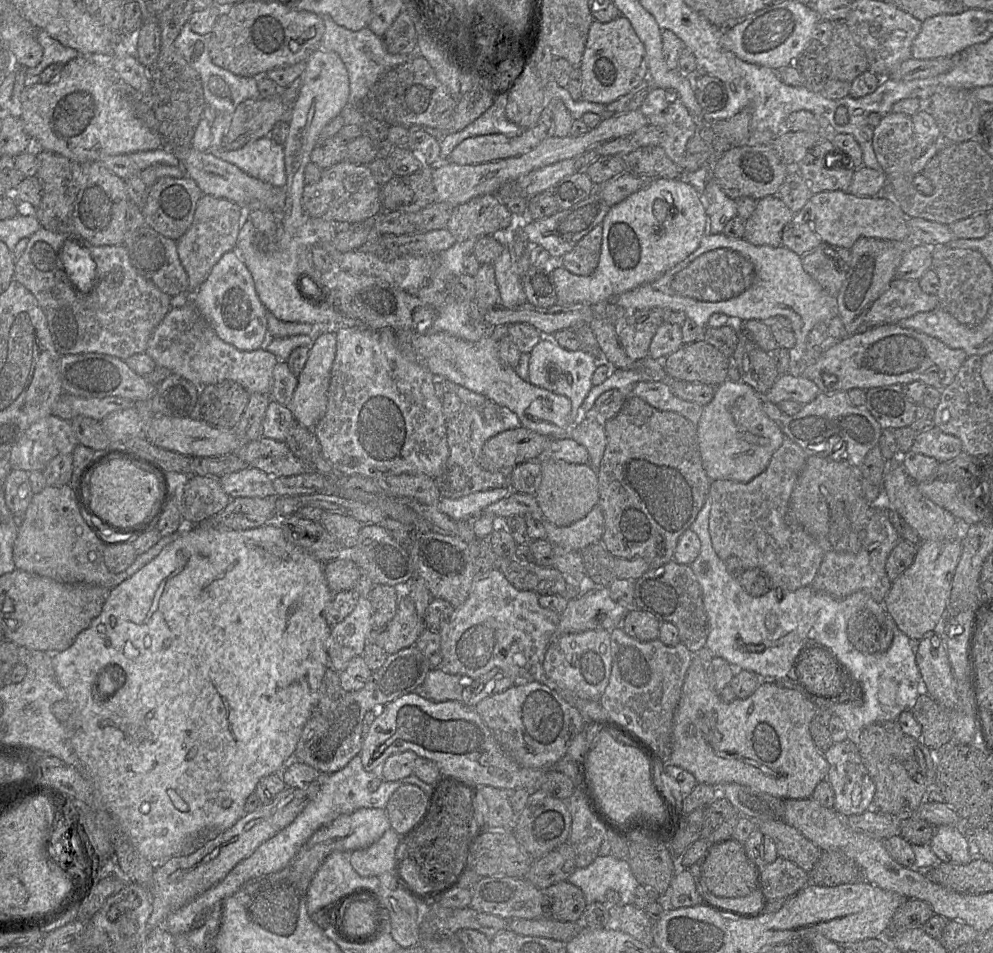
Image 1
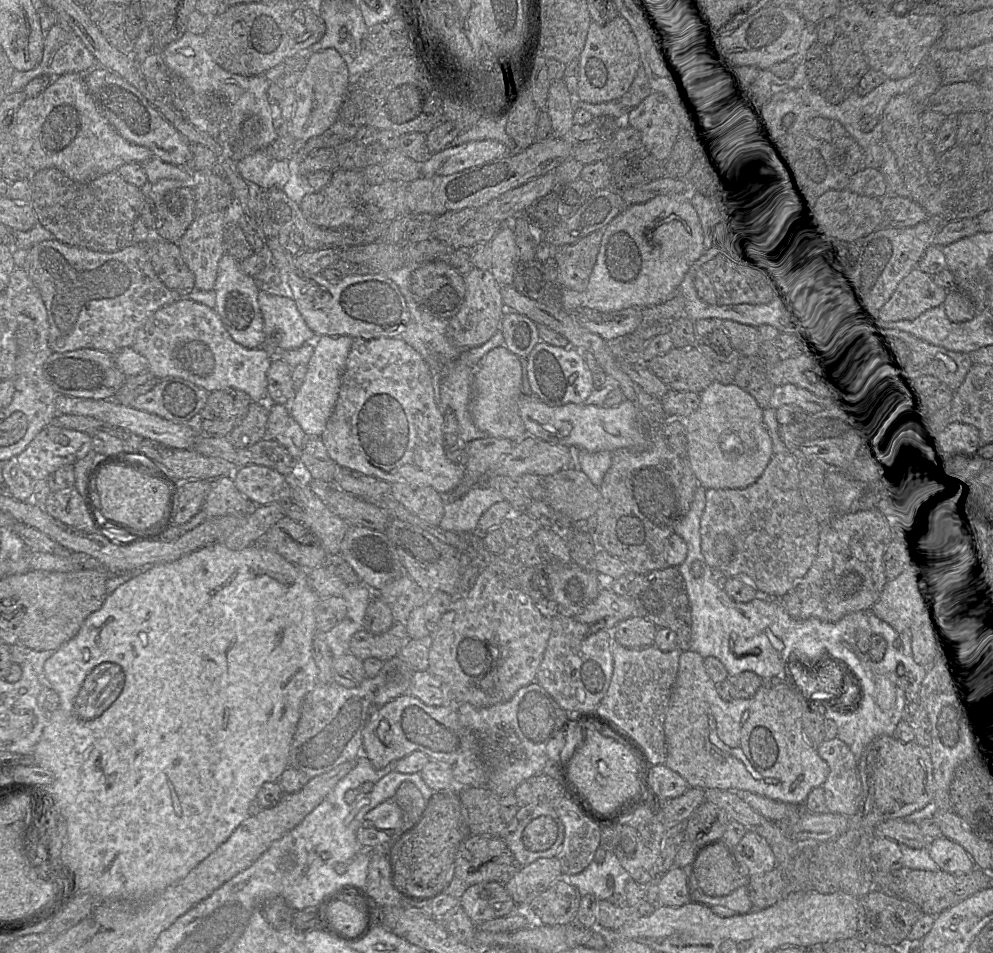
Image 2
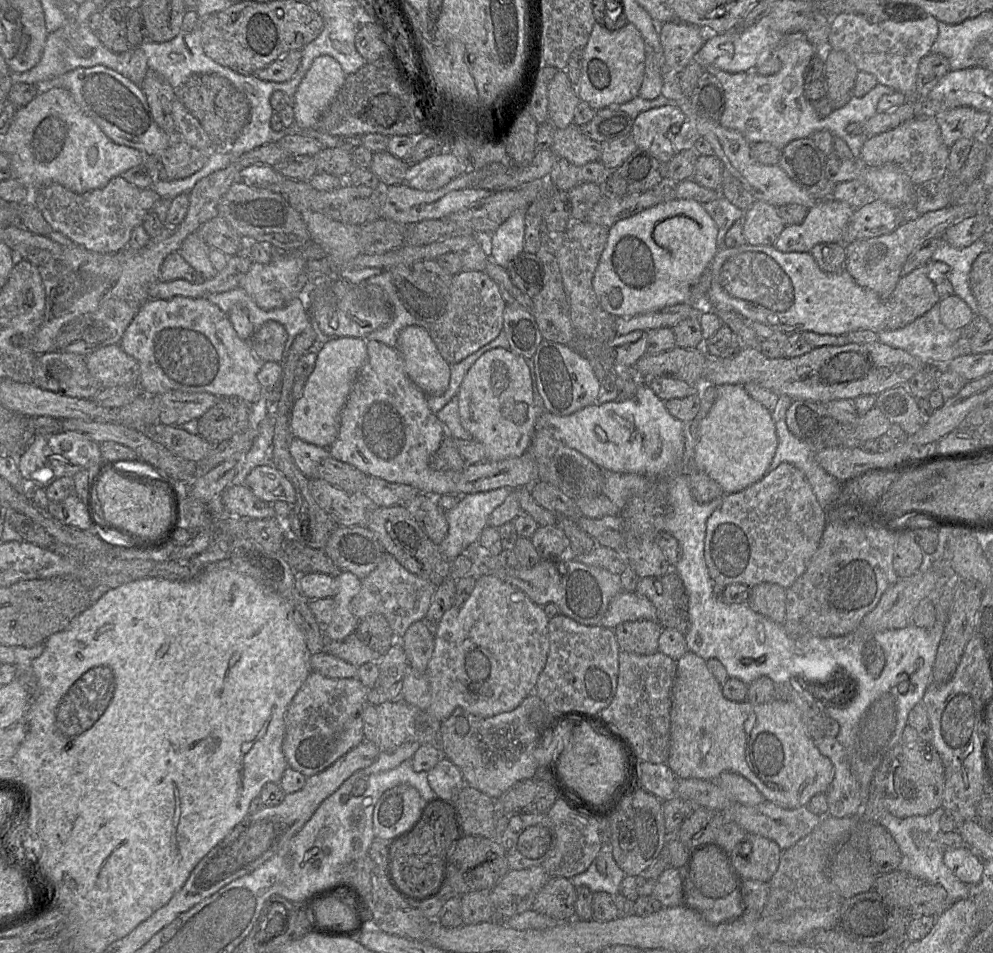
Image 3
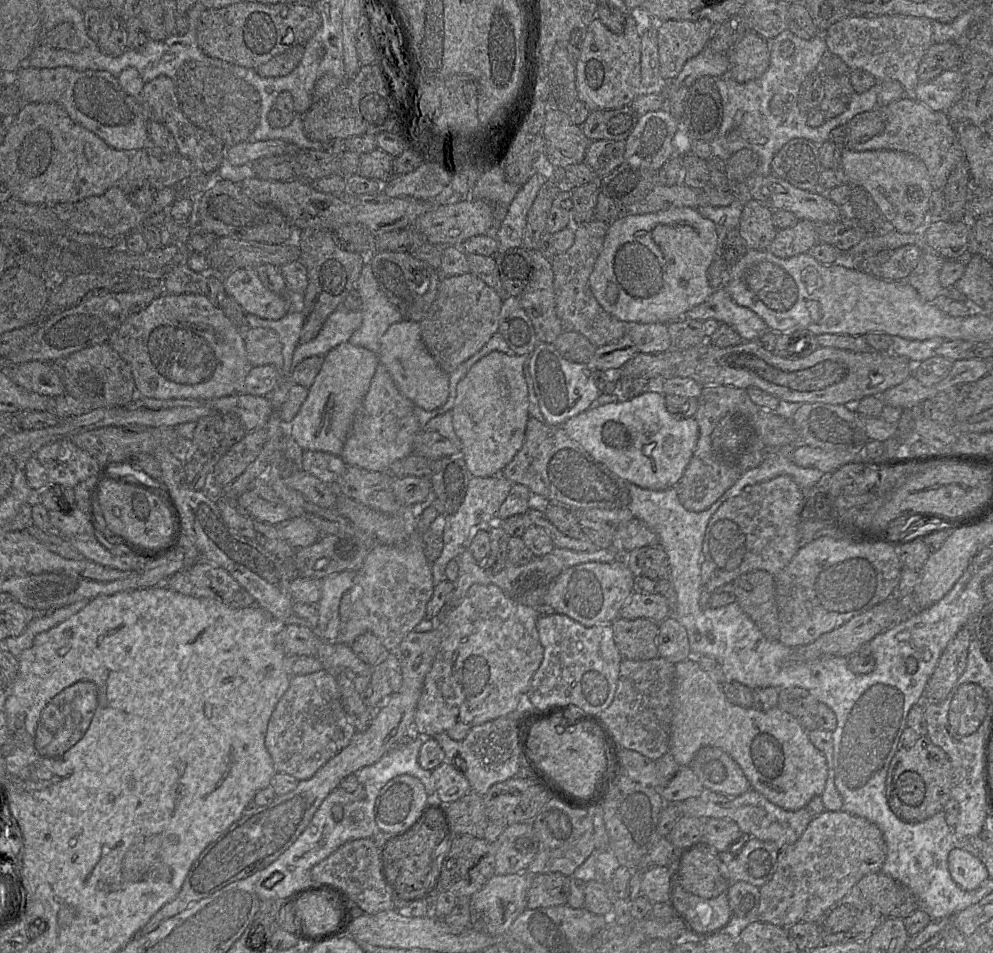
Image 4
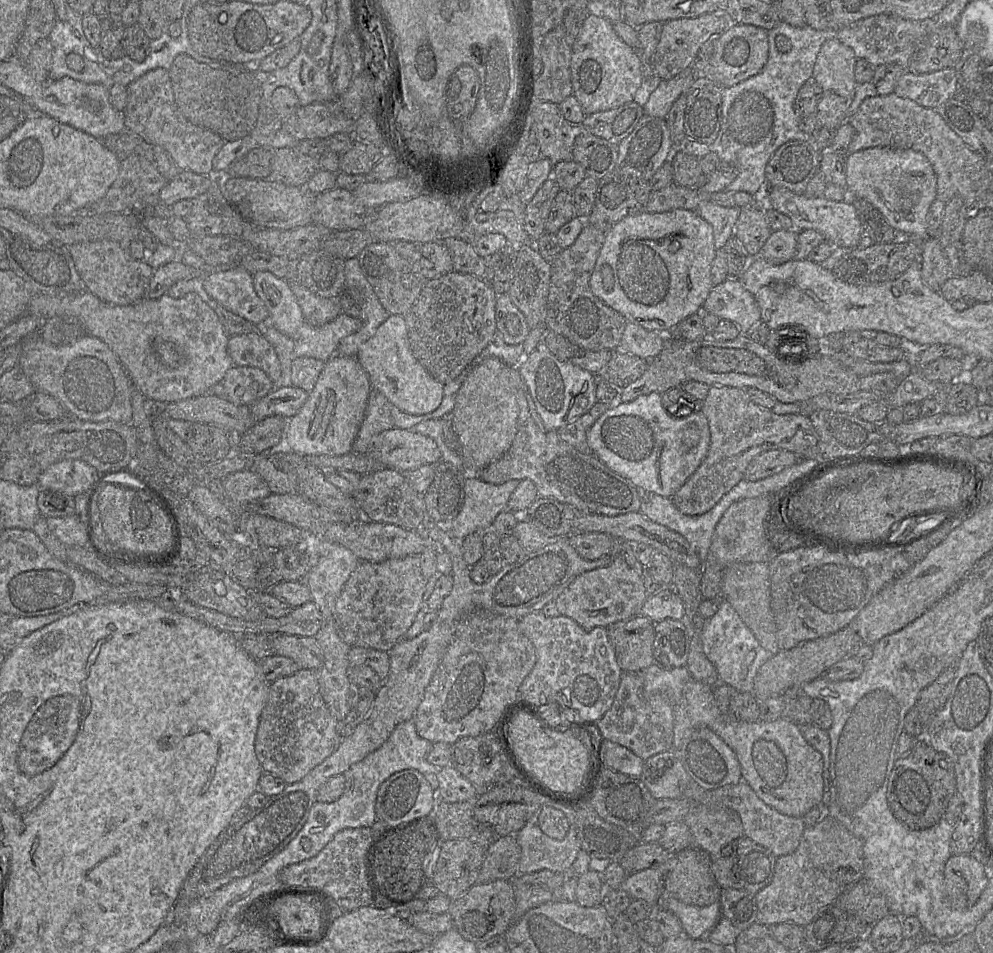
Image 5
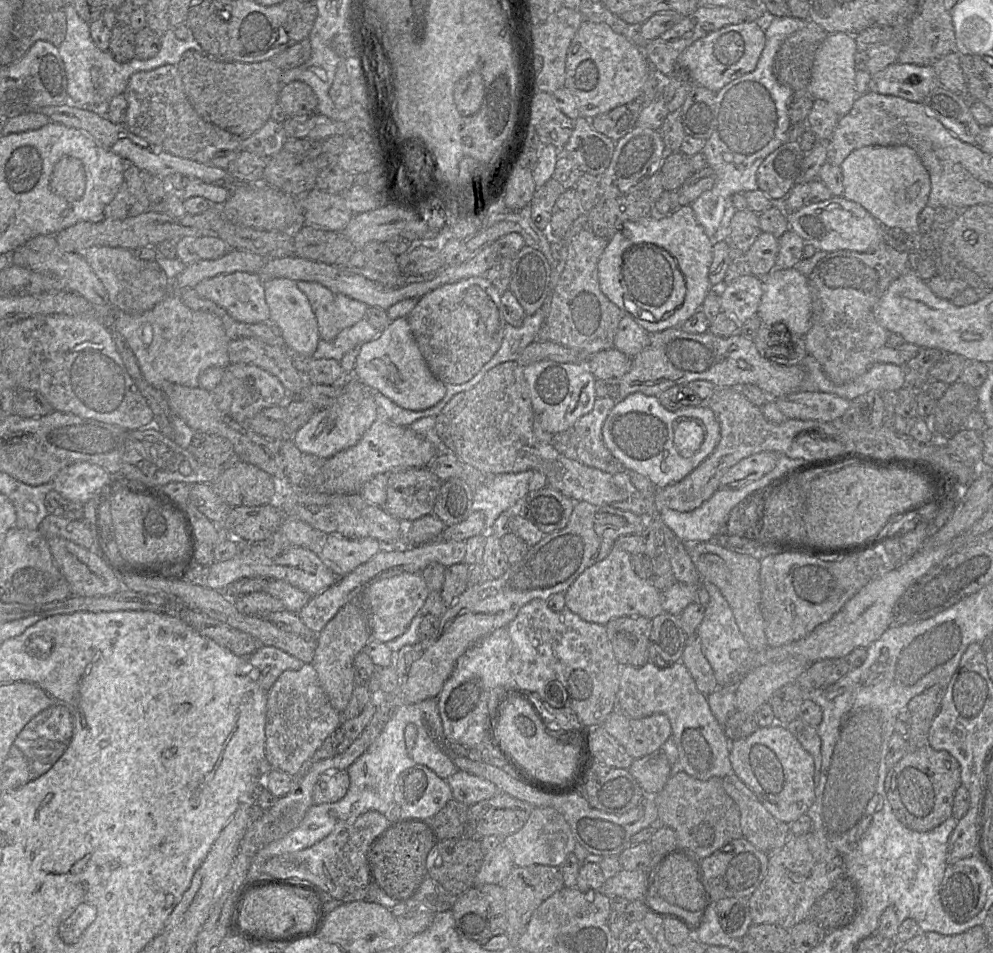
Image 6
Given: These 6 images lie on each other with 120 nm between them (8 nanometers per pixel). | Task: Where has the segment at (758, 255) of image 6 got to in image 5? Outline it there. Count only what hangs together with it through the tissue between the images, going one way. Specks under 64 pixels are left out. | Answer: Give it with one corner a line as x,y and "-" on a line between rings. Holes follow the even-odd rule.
795,229
772,231
759,256
771,264
783,264
793,259
797,250
798,233

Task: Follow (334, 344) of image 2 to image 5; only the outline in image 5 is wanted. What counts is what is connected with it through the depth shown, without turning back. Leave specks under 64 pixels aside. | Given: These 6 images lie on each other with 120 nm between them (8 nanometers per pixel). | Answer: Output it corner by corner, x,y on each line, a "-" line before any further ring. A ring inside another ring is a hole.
335,355
325,363
304,406
287,420
286,448
299,455
341,456
351,453
366,414
371,383
357,357

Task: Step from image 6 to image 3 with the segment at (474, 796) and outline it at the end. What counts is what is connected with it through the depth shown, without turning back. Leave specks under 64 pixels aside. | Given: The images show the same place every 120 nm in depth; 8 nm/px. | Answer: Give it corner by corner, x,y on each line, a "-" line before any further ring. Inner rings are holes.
445,757
427,772
427,778
436,798
444,801
453,802
466,786
461,770

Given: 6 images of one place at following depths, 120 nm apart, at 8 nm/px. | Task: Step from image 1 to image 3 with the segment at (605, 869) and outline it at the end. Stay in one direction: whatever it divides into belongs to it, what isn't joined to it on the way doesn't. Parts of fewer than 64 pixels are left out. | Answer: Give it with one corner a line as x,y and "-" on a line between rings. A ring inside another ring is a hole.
612,852
604,853
604,860
606,861
605,873
600,873
597,870
598,861
595,858
586,871
568,878
568,880
576,888
585,886
592,893
606,892
610,896
615,896
619,893
620,883
626,874
615,862

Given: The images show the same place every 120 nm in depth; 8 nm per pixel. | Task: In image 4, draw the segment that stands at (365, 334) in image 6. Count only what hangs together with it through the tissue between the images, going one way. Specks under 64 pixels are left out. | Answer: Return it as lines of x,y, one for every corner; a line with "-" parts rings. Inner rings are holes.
337,309
331,313
318,335
311,341
299,344
294,352
291,371
299,363
312,356
325,356
341,343
347,342
360,327
362,315
360,310
349,311

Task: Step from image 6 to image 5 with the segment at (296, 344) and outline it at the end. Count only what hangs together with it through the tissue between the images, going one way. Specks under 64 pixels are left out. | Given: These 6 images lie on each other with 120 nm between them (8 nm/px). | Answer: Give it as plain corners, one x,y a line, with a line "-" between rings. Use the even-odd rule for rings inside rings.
257,272
253,276
255,291
268,309
269,323
295,339
306,321
290,284
271,272

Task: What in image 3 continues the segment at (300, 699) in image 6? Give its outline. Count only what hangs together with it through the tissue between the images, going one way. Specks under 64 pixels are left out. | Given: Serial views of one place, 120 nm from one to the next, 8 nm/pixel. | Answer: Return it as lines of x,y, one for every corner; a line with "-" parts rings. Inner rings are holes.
311,671
285,715
282,750
288,767
311,777
364,741
362,712
369,690
357,677
329,678

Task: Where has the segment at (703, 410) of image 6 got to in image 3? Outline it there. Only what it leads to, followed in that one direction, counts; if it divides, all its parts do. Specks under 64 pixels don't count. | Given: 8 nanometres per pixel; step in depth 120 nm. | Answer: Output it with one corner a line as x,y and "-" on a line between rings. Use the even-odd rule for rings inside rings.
646,383
624,402
593,404
566,416
544,411
538,415
535,428
579,451
603,471
658,479
684,475
684,423
669,413
665,402

